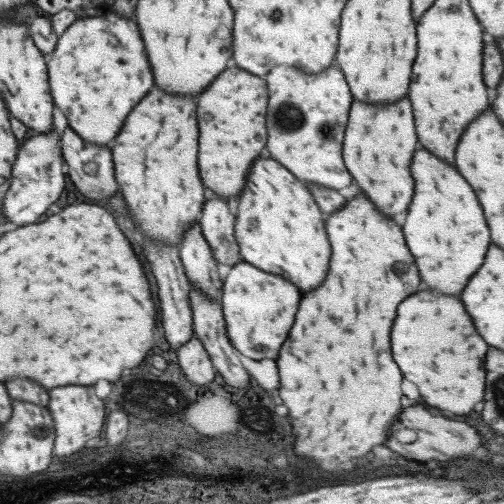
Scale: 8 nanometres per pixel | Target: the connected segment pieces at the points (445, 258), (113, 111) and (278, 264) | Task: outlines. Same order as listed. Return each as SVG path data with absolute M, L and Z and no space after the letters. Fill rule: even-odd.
M417 150L411 160L415 180L413 200L401 226L405 244L415 260L419 278L431 292L457 296L467 280L475 274L489 246L487 226L471 186L451 164L443 164L429 152Z
M115 12L75 19L58 36L46 68L53 106L65 116L66 126L95 146L114 140L131 108L153 86L135 20Z
M269 158L255 160L247 172L245 188L239 192L237 213L234 215L233 234L240 252L241 260L255 266L263 272L281 276L283 280L295 284L301 294L315 290L325 274L329 264L329 241L324 227L325 215L319 211L311 193L305 184L277 162Z

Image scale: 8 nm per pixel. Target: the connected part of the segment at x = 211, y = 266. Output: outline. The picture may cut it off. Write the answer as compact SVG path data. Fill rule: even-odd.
M197 221L189 228L185 228L177 248L190 286L193 286L199 294L207 296L209 300L218 302L222 294L222 280L217 273L217 262L211 254L209 244L201 234Z

